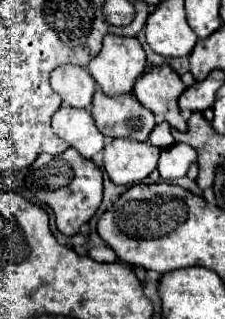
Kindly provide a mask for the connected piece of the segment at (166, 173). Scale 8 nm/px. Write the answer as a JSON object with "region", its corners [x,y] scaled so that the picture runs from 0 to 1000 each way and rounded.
{"region":[[[769,451],[760,464],[733,464],[707,495],[707,545],[724,564],[778,564],[831,545],[831,527],[849,508],[876,502],[876,476],[831,451]]]}

